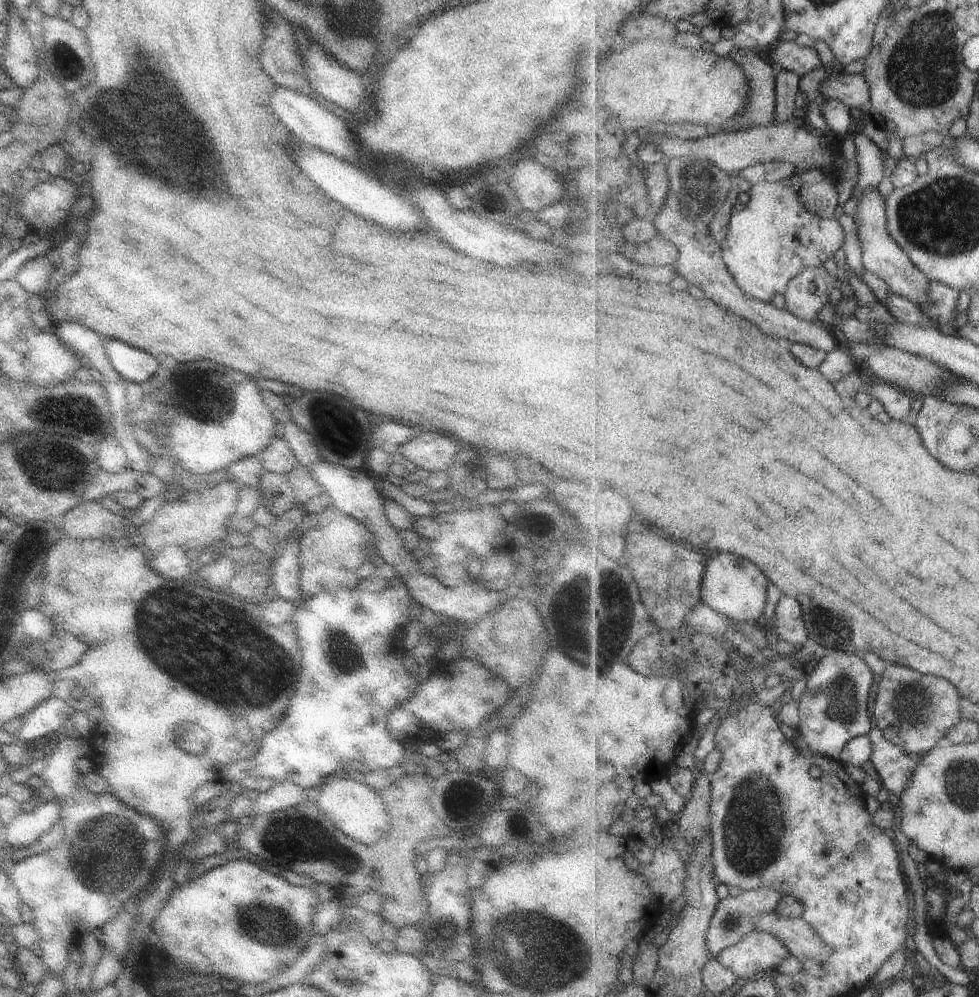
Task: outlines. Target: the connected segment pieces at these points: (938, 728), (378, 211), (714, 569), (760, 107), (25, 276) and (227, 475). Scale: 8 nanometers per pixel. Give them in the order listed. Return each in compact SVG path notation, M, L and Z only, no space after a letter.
M892 664L875 690L872 716L890 741L908 753L924 756L941 742L946 742L952 728L962 721L960 706L962 696L952 682Z
M296 136L290 138L290 144L286 146L286 150L290 158L296 162L296 166L302 170L302 174L306 174L314 184L320 186L320 190L324 190L330 198L338 200L344 208L350 208L354 214L374 220L380 226L386 226L388 230L396 230L404 234L428 228L426 218L409 198L405 197L404 193L396 193L388 189L386 185L369 176L360 167L337 158L334 154L308 145L298 140Z
M720 554L709 564L703 587L703 600L706 605L729 618L756 624L764 621L764 610L769 602L768 588L768 576L754 562L736 554Z
M737 47L732 52L733 60L744 70L751 85L749 104L743 113L734 118L734 123L743 128L772 125L777 122L777 74L774 64L757 53L741 50Z
M36 256L23 264L16 280L36 300L36 294L44 292L45 296L57 280L54 268L47 257Z
M245 457L240 461L234 462L228 469L221 469L219 472L212 474L210 481L212 484L228 480L235 483L240 481L244 485L256 487L261 490L261 476L263 464L260 458Z

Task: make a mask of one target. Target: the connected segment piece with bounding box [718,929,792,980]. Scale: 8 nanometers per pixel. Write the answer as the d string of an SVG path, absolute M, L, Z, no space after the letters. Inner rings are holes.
M757 929L748 934L741 942L724 950L718 960L723 966L730 968L739 978L750 980L752 976L766 972L770 968L777 970L778 964L782 964L791 954L787 944L774 934Z

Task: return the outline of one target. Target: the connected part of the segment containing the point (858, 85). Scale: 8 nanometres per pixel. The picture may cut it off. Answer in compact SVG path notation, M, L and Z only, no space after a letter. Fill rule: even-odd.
M836 72L824 84L823 92L828 99L843 101L850 109L867 108L871 102L871 85L862 73Z

